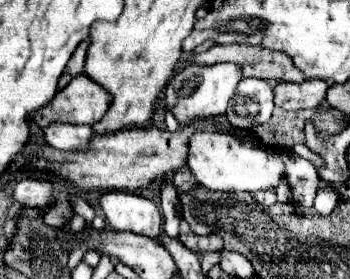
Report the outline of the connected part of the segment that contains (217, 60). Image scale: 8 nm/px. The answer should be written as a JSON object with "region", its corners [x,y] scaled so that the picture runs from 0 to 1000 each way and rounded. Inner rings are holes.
{"region":[[[614,158],[603,165],[591,186],[557,194],[546,208],[546,229],[563,237],[609,237],[609,229],[631,229],[631,222],[660,222],[689,237],[694,280],[751,280],[751,287],[791,287],[791,294],[866,294],[871,280],[860,272],[860,258],[849,258],[849,244],[837,244],[837,222],[826,215],[826,201],[814,201],[809,186],[774,186],[757,172],[723,172],[723,165],[654,165],[654,158]]]}

